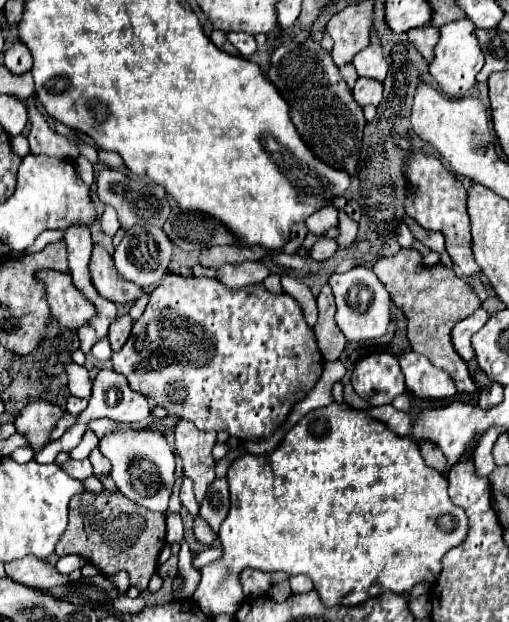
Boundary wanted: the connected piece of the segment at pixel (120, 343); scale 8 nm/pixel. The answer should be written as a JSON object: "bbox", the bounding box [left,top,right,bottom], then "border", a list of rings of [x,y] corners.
{"bbox":[108,315,132,351],"border":[[[128,315],[116,319],[116,321],[110,325],[108,341],[110,341],[112,351],[120,351],[120,349],[124,347],[124,343],[126,343],[128,337],[130,337],[130,331],[132,331],[132,319],[130,319]]]}

